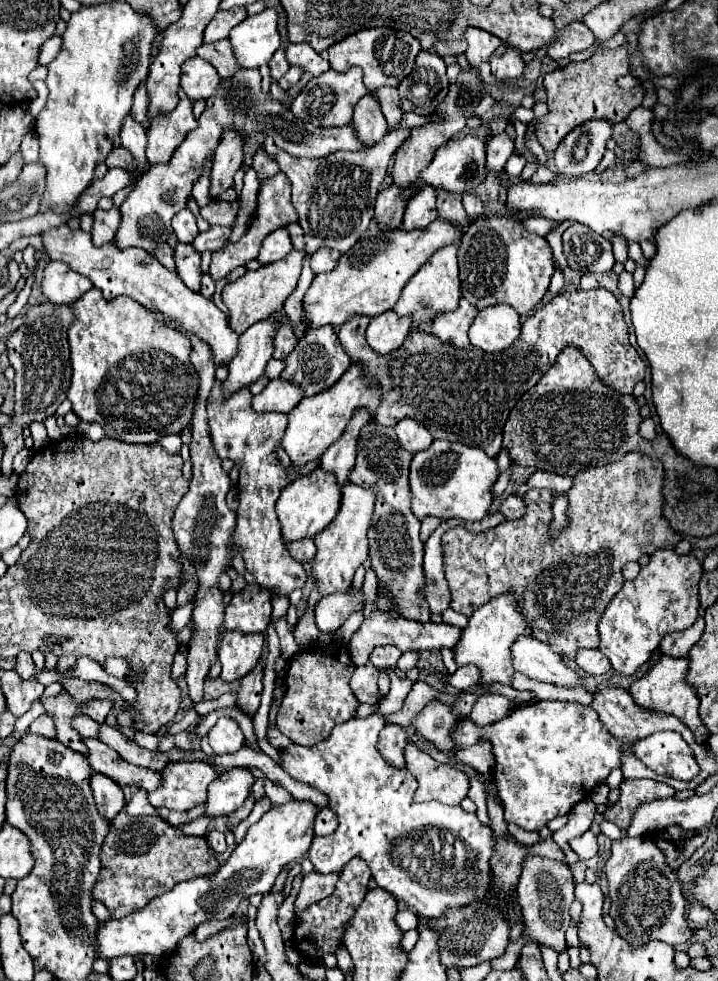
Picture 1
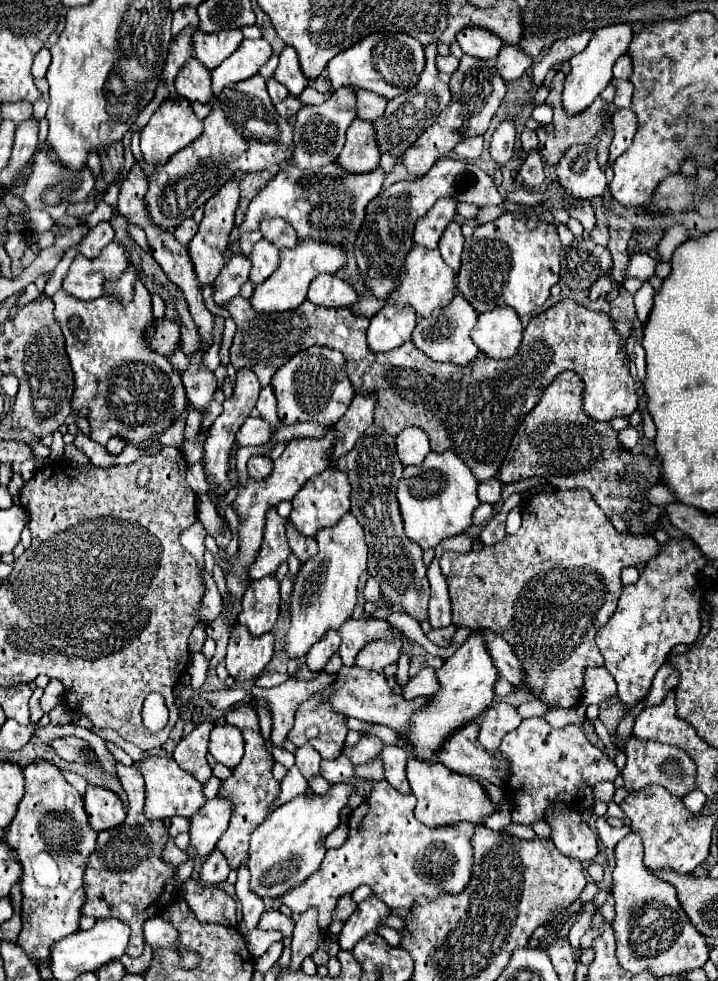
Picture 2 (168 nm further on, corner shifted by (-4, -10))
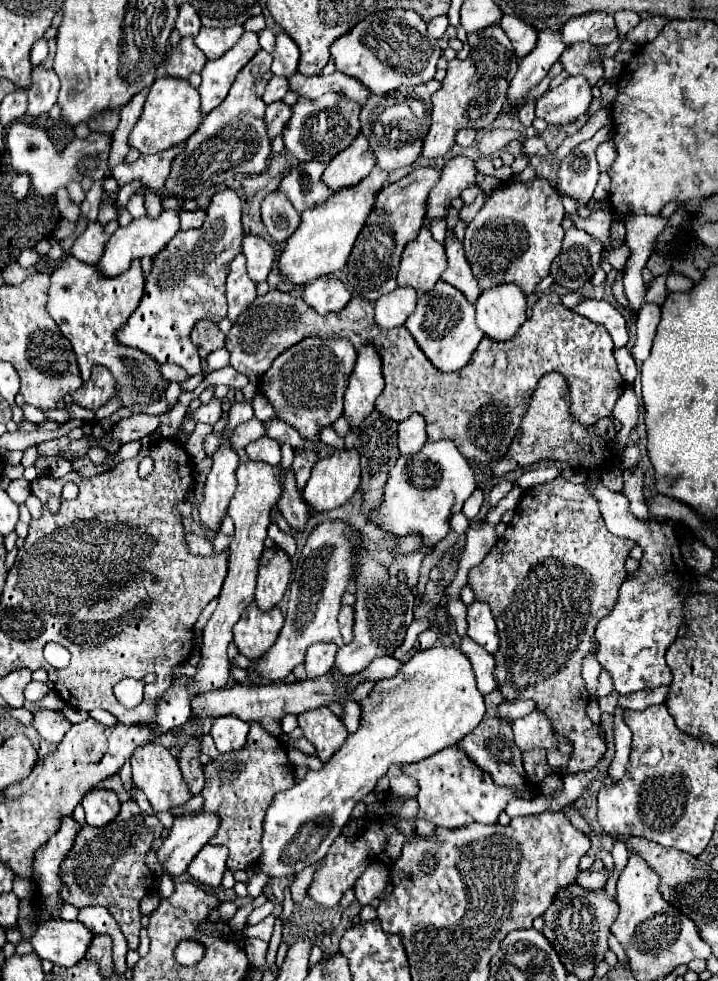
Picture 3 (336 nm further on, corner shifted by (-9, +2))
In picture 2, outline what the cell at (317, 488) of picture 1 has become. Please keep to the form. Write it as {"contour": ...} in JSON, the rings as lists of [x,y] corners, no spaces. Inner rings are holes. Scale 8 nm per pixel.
{"contour":[[[327,468],[319,476],[313,476],[311,480],[307,480],[307,484],[295,494],[295,498],[291,500],[293,510],[291,510],[289,522],[295,526],[295,530],[299,530],[299,534],[313,538],[317,530],[335,526],[349,512],[351,508],[349,492],[351,492],[351,486],[347,482],[347,474],[343,470]]]}

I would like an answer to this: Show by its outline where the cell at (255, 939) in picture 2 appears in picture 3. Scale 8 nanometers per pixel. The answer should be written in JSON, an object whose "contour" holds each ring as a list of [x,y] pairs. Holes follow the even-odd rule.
{"contour":[[[314,862],[314,864],[306,866],[300,874],[296,875],[291,885],[293,902],[302,902],[302,900],[304,900],[306,888],[308,888],[308,884],[312,884],[312,876],[316,874],[316,868],[320,868],[320,862]]]}

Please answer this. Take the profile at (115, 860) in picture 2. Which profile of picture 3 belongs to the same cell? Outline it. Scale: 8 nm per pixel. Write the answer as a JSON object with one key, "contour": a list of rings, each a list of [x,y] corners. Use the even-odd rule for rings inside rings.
{"contour":[[[134,800],[122,804],[120,814],[102,828],[84,826],[68,852],[64,864],[60,864],[60,878],[64,880],[64,888],[60,888],[60,898],[70,902],[76,908],[82,906],[104,906],[110,916],[120,926],[128,948],[138,948],[140,934],[140,898],[154,890],[154,876],[144,864],[146,852],[150,850],[150,842],[160,838],[164,826],[154,816],[144,816]]]}

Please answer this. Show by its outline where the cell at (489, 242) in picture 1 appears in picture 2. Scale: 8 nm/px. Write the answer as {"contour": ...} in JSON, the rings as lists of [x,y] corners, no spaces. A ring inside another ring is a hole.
{"contour":[[[505,212],[497,220],[477,226],[473,236],[465,240],[461,268],[457,274],[457,290],[479,314],[493,310],[497,306],[509,306],[519,316],[533,314],[549,298],[551,286],[559,282],[559,270],[561,270],[559,252],[561,252],[561,242],[557,236],[557,228],[553,224],[539,220],[537,214],[525,218],[515,212]]]}

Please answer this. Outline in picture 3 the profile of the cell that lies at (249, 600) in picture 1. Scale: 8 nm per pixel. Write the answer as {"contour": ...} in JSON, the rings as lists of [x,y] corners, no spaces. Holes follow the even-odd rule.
{"contour":[[[266,548],[258,562],[258,582],[256,582],[256,604],[260,610],[274,608],[290,582],[292,562],[290,556],[280,548]]]}

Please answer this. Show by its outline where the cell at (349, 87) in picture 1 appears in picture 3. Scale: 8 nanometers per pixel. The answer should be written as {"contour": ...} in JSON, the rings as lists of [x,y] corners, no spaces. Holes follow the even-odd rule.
{"contour":[[[324,94],[318,100],[306,100],[298,98],[298,102],[292,106],[292,118],[288,122],[286,132],[282,134],[286,150],[290,150],[300,162],[310,162],[310,160],[320,160],[328,162],[332,156],[348,148],[352,140],[360,134],[360,104],[354,100],[348,100],[340,94]]]}

